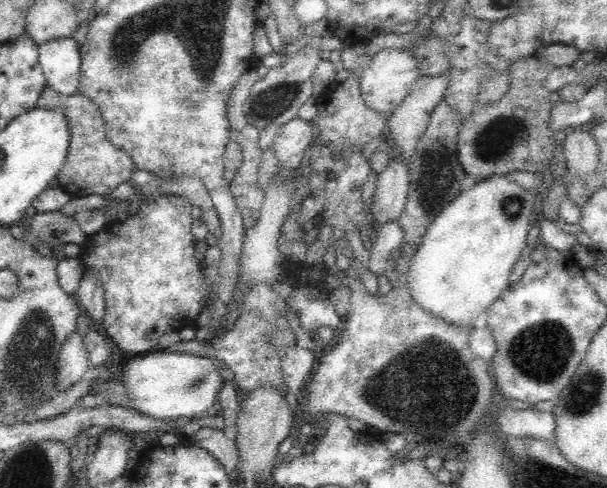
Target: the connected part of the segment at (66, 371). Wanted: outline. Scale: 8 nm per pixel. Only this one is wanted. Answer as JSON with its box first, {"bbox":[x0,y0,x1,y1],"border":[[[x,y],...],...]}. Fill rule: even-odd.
{"bbox":[55,333,89,391],"border":[[[76,333],[72,334],[70,340],[62,346],[57,358],[55,388],[62,391],[62,388],[81,384],[80,378],[89,368],[89,356],[84,347],[84,339]]]}

